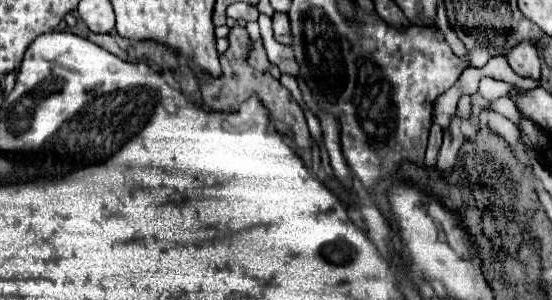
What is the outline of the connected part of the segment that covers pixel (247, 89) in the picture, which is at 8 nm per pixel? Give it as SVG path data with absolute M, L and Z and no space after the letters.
M235 24L227 38L229 38L229 48L227 48L227 52L221 54L221 76L215 78L207 72L197 74L199 88L201 88L201 94L203 94L203 104L207 104L213 110L231 112L231 110L237 110L239 104L251 96L251 92L257 92L257 96L263 100L263 104L271 110L271 120L273 120L275 128L279 132L291 136L295 146L299 146L303 150L309 148L311 146L311 136L309 136L309 130L307 130L307 122L305 122L305 116L303 116L301 108L297 104L293 104L291 92L277 78L273 78L269 72L257 72L253 66L247 64L249 54L251 54L251 38L249 38L247 30L239 24Z

